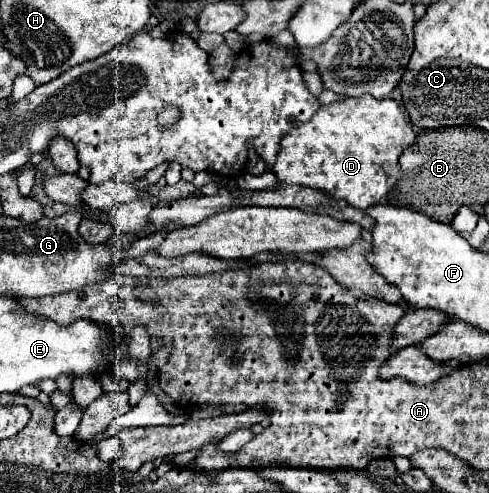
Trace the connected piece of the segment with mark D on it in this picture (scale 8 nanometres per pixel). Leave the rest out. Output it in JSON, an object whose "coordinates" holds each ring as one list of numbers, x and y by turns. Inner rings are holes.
{"coordinates":[[371,95,347,97,343,101,323,105,309,123,297,127,291,135,287,135,271,171,283,185,315,187,331,193,335,199,345,199,357,209,367,209,371,205,377,205,397,185,399,179,391,175,391,171,399,167,401,153,405,151,405,147,415,143,415,137,417,135,411,127,411,121,405,119,403,109,395,99,375,99]]}

